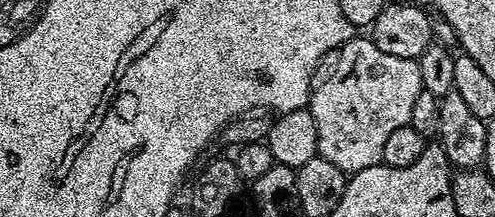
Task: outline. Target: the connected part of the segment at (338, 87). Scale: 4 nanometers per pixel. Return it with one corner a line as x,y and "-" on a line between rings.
363,35
346,41
335,59
331,74
314,86
309,108
317,123
318,156
350,175
382,162
390,133
411,123
413,103
423,84
418,60
389,55

